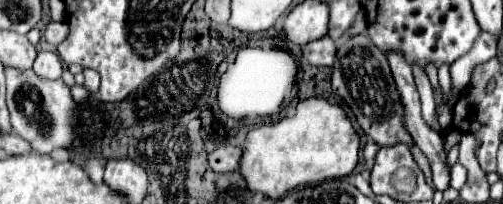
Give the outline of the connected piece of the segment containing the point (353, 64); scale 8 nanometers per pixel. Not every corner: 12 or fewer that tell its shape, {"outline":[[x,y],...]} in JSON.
{"outline":[[367,35],[337,49],[333,91],[379,147],[407,143],[387,57]]}

